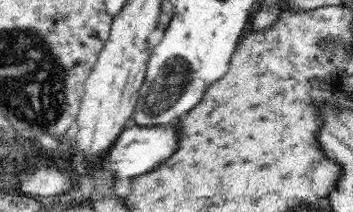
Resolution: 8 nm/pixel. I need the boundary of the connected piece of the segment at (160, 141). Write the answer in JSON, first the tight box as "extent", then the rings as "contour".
{"extent":[103,124,178,180],"contour":[[[131,124],[123,130],[111,149],[107,150],[107,157],[103,158],[103,162],[107,162],[107,166],[111,166],[112,174],[115,174],[118,180],[134,178],[134,176],[146,174],[148,170],[154,170],[168,156],[172,156],[176,148],[178,148],[178,132],[174,126],[170,126],[170,124],[166,124],[166,126]]]}

